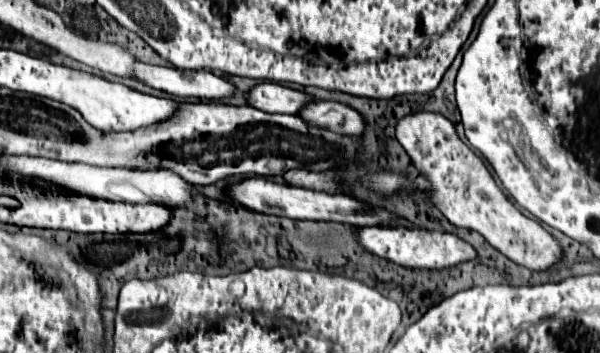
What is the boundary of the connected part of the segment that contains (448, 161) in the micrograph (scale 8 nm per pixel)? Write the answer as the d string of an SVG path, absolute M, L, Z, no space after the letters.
M426 111L406 115L396 125L396 139L404 145L410 159L416 161L416 169L432 183L432 201L452 225L478 231L508 259L532 271L546 271L562 259L562 245L538 221L522 215L508 201L484 161L462 143L454 125L444 115Z

